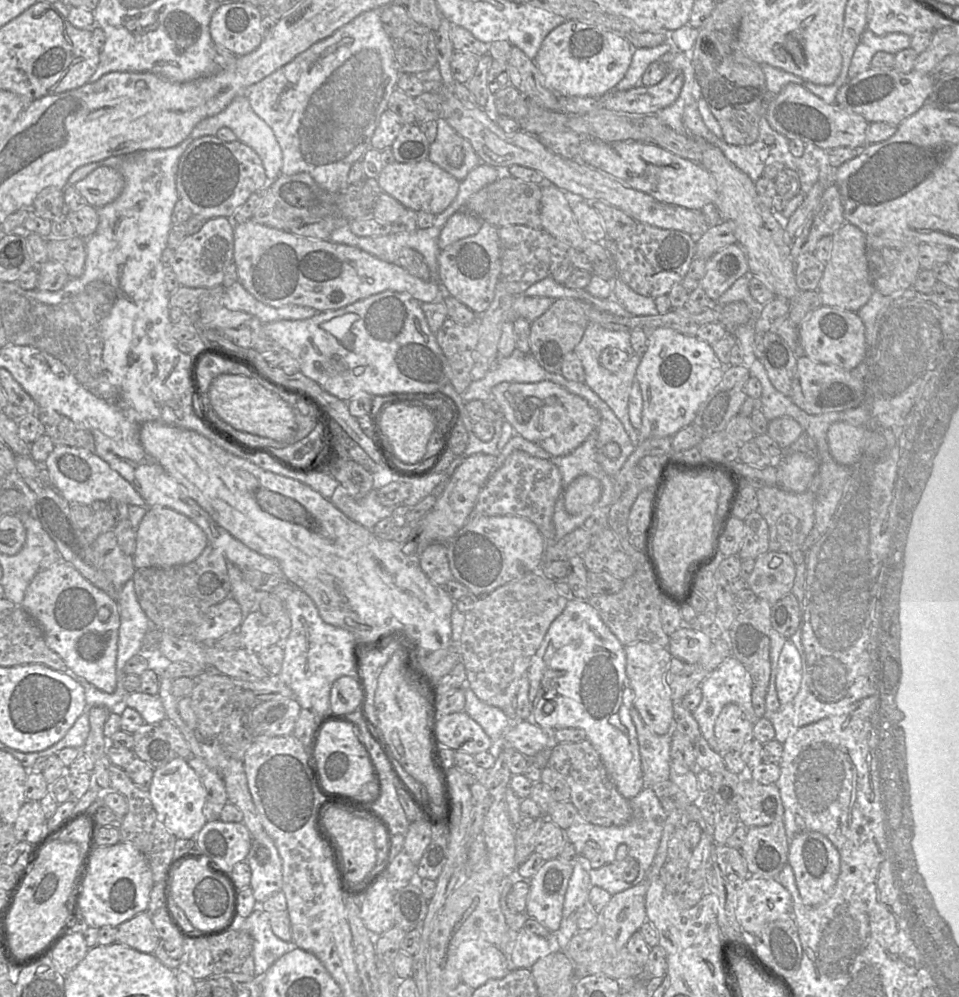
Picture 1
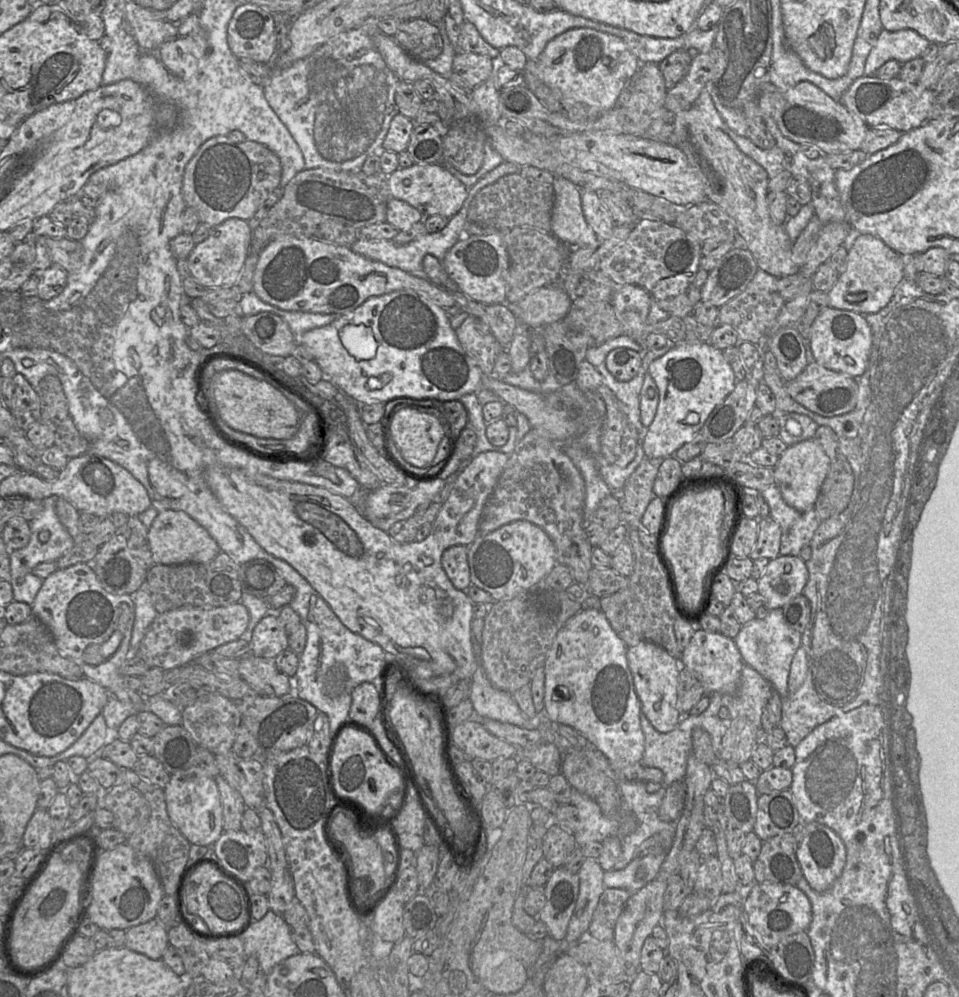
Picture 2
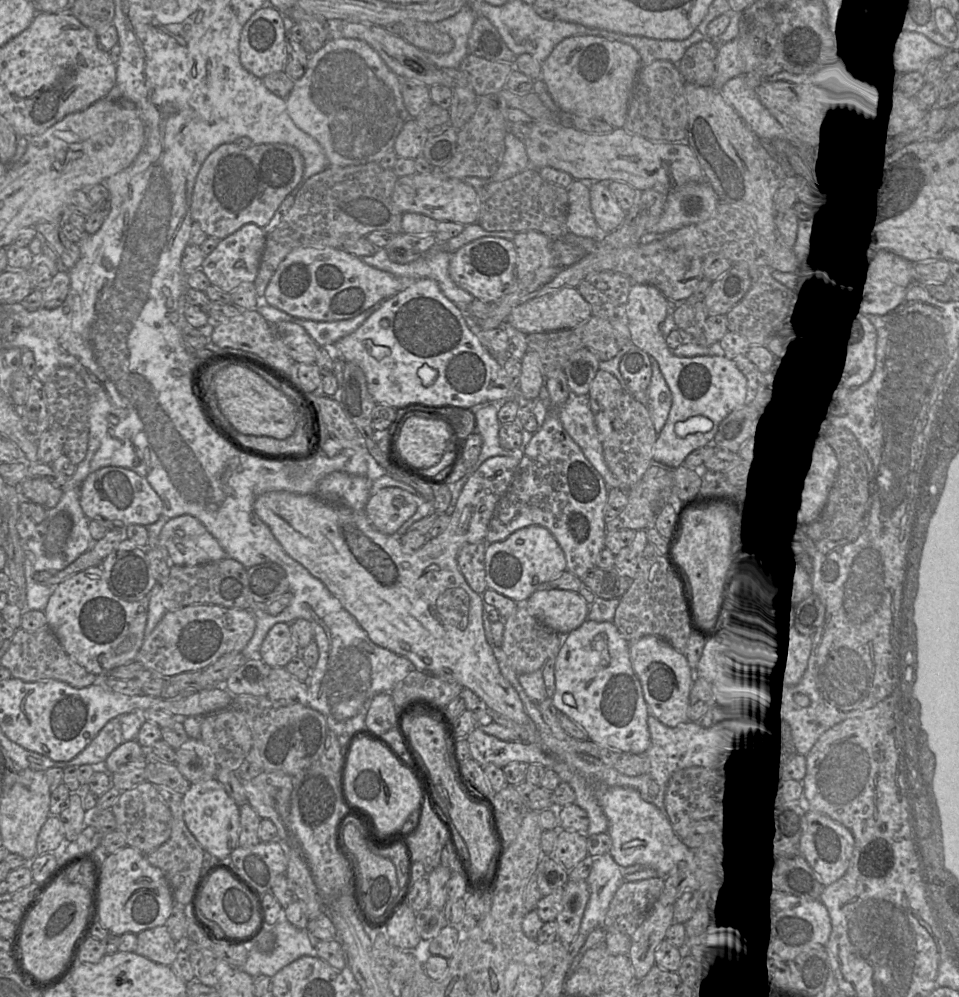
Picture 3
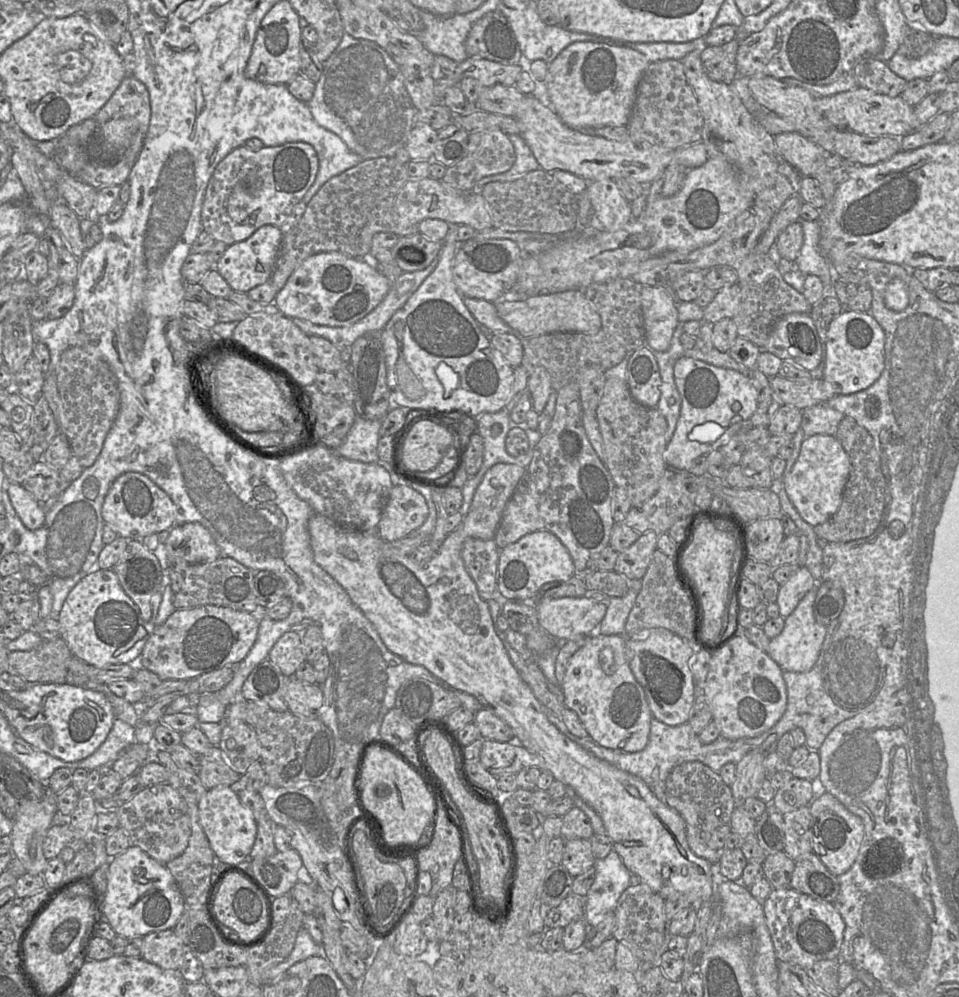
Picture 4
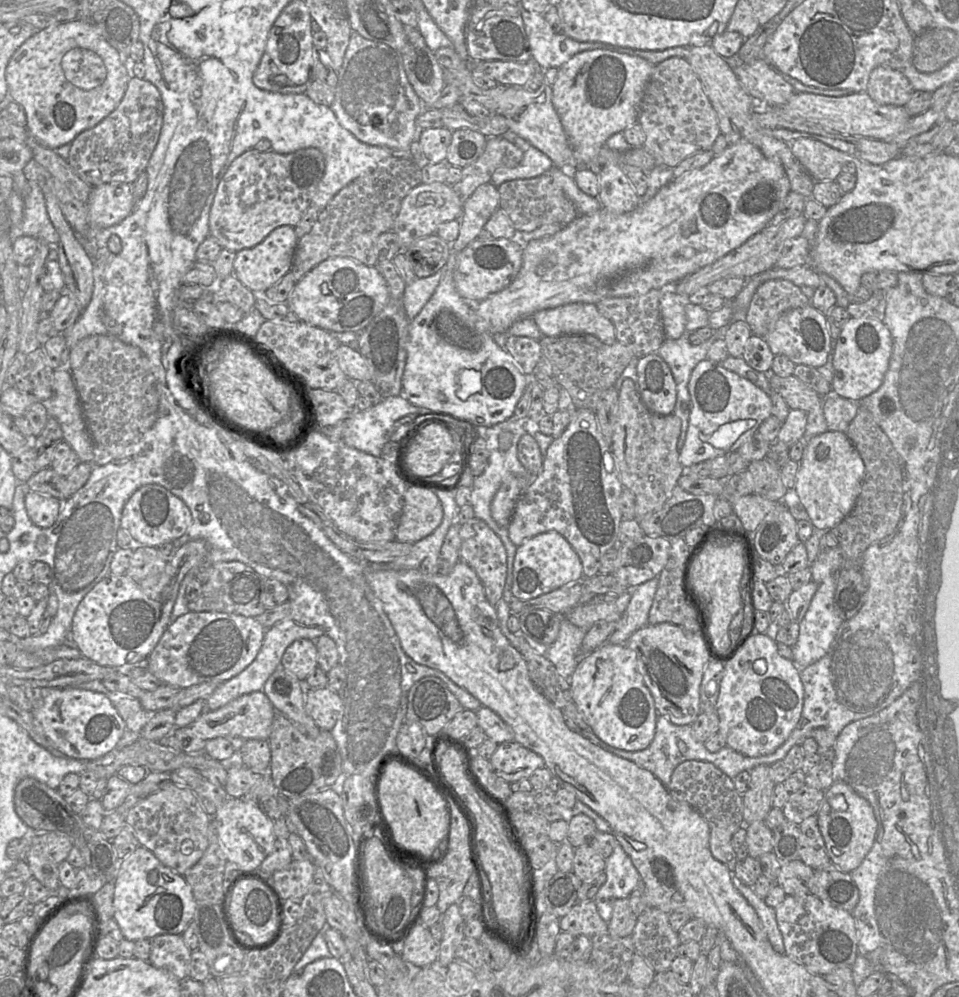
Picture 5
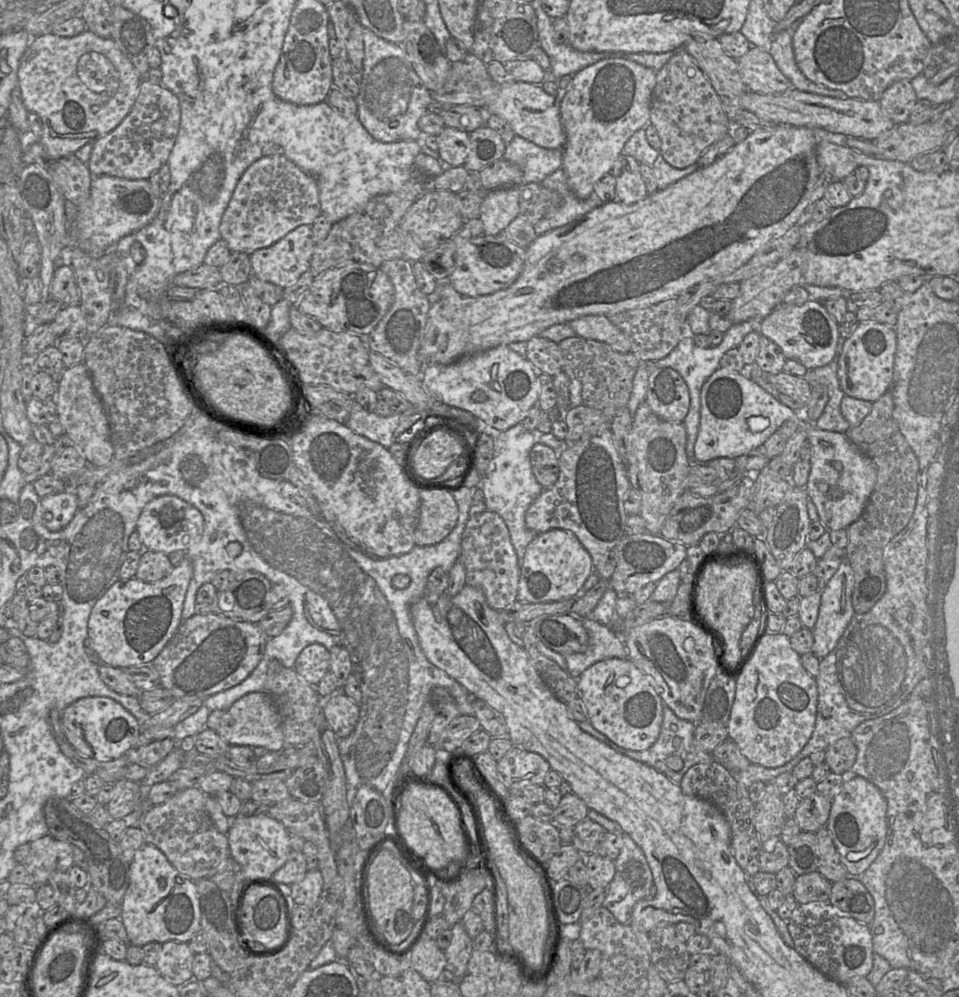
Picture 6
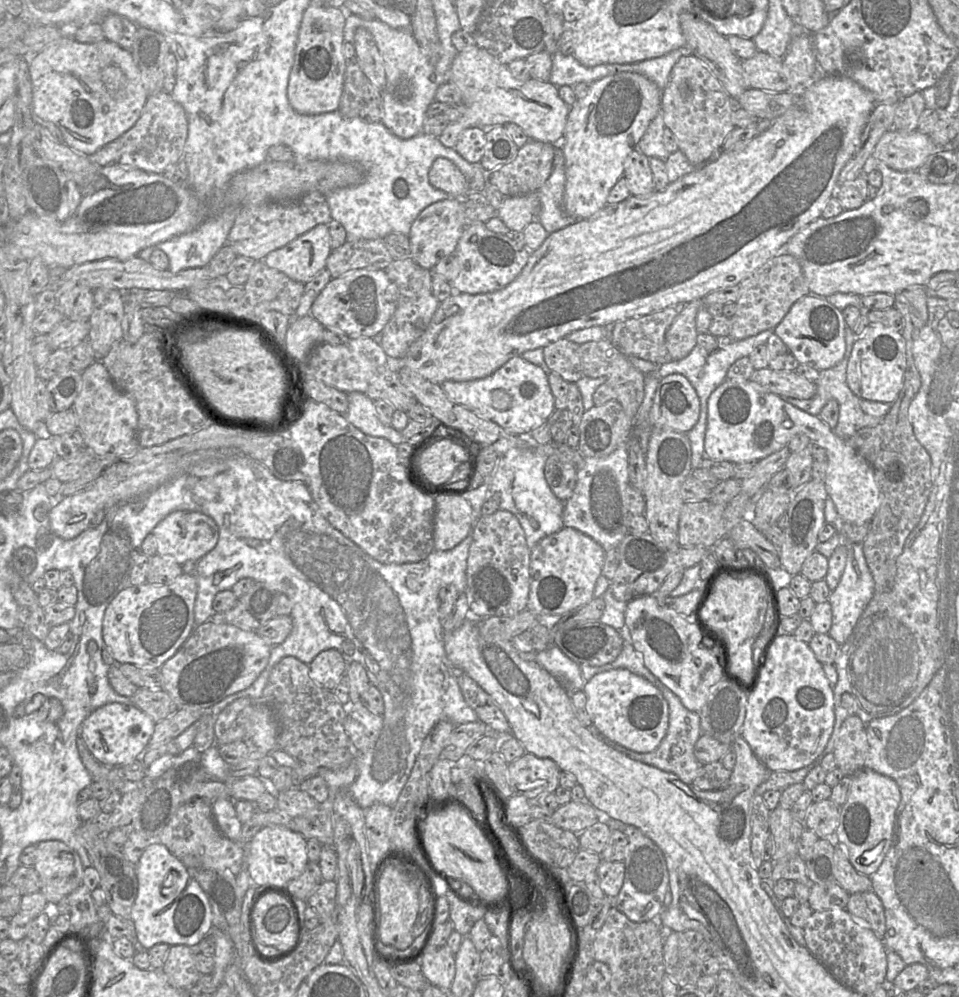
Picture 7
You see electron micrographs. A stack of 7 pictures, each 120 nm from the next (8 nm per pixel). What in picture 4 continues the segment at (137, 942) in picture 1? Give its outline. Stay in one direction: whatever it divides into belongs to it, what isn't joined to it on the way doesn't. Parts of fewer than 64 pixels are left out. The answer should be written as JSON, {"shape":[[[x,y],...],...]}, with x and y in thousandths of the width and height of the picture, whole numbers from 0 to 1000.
{"shape":[[[180,932],[158,935],[148,941],[147,961],[173,973],[187,973],[194,954],[198,952],[185,940]]]}

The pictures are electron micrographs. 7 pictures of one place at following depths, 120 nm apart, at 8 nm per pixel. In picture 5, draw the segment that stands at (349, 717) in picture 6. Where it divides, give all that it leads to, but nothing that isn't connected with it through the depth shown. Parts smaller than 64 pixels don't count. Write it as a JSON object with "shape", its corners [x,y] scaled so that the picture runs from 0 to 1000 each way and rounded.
{"shape":[[[342,690],[320,691],[318,711],[335,732],[345,733],[358,716],[359,706],[353,696]]]}

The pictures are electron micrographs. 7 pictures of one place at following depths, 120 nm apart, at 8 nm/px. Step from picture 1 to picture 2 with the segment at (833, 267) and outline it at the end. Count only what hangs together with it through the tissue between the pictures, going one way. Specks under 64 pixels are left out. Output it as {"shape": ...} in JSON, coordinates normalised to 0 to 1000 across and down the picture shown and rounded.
{"shape":[[[895,235],[884,250],[880,269],[870,288],[862,294],[864,307],[871,310],[893,313],[899,316],[914,314],[921,310],[932,296],[934,288],[943,280],[943,258],[920,241],[906,235]]]}

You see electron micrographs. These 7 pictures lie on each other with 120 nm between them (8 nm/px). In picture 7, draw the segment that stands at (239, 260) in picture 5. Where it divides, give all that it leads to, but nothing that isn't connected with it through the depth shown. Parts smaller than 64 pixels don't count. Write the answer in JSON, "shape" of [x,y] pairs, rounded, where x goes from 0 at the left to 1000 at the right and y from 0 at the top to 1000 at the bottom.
{"shape":[[[334,225],[282,253],[274,263],[302,280],[318,285],[339,270],[345,252],[342,227]]]}

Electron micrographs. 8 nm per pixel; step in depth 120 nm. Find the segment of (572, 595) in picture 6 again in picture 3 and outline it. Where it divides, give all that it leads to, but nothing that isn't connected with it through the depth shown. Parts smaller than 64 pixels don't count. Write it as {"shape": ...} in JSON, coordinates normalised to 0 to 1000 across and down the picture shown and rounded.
{"shape":[[[554,527],[534,535],[527,542],[510,545],[506,553],[507,585],[510,591],[547,606],[564,587],[590,573],[589,556],[572,532]]]}

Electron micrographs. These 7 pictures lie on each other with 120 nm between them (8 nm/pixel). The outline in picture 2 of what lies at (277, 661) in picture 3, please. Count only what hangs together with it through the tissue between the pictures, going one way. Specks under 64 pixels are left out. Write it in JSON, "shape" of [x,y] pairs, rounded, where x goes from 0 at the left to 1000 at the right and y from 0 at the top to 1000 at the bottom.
{"shape":[[[278,617],[268,625],[263,635],[261,650],[263,657],[283,662],[301,650],[300,637],[287,617]]]}

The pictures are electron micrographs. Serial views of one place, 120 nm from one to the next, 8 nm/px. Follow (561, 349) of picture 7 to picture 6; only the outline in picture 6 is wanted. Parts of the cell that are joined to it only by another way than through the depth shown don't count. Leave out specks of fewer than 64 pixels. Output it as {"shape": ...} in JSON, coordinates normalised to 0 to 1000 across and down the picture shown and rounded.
{"shape":[[[563,337],[555,338],[548,343],[547,359],[562,374],[579,377],[586,373],[585,351],[580,343]]]}

